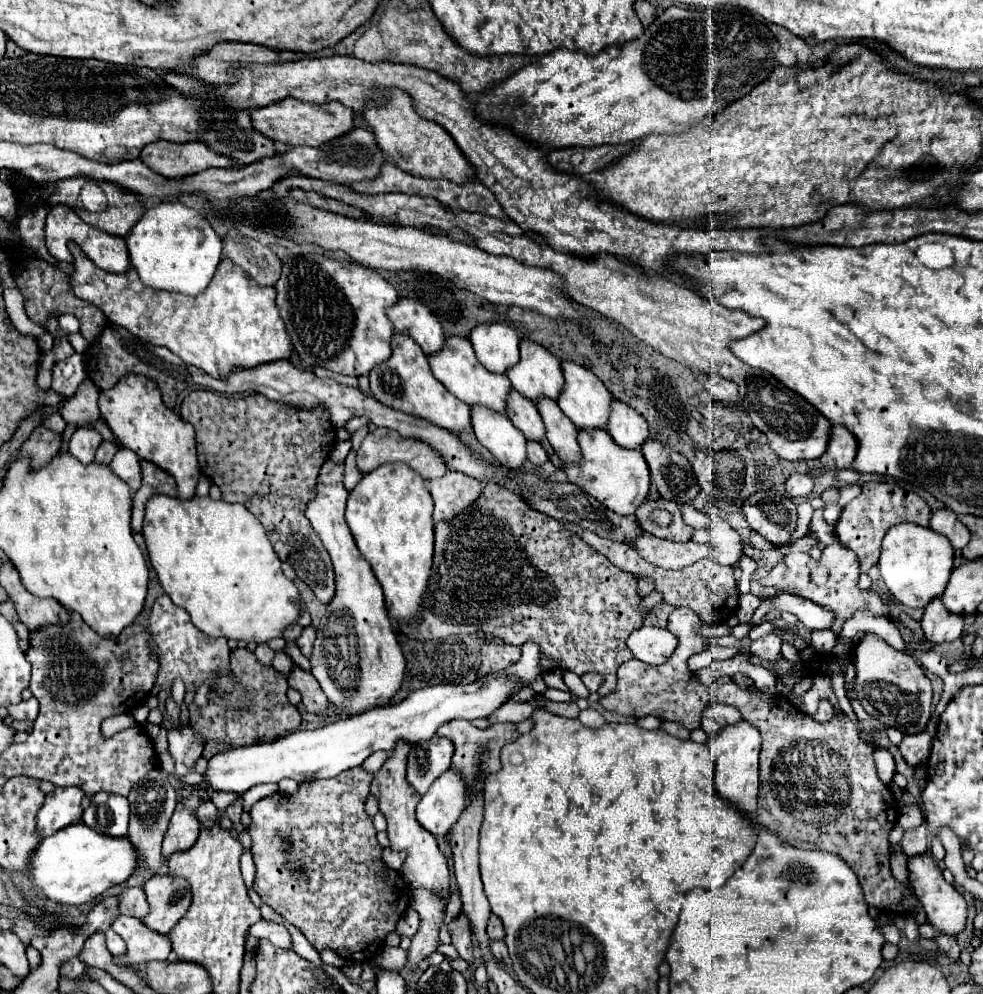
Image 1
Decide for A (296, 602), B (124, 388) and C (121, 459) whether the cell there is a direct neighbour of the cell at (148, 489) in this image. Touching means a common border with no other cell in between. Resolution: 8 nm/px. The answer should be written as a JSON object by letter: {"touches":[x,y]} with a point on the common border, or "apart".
{"A":{"touches":[146,506]},"B":{"touches":[164,470]},"C":{"touches":[140,477]}}

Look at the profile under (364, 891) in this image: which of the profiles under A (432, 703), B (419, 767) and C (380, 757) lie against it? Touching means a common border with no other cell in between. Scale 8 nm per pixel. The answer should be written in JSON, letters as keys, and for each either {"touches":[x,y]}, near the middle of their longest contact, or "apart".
{"A":{"touches":[330,777]},"B":"apart","C":{"touches":[366,770]}}

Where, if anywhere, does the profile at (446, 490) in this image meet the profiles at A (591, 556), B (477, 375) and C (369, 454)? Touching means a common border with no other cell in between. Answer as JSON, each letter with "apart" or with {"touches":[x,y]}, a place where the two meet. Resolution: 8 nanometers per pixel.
{"A":{"touches":[463,511]},"B":"apart","C":{"touches":[438,476]}}

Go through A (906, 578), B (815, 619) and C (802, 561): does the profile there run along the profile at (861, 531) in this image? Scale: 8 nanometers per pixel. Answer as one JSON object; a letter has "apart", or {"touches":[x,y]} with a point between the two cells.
{"A":{"touches":[894,526]},"B":"apart","C":{"touches":[853,552]}}

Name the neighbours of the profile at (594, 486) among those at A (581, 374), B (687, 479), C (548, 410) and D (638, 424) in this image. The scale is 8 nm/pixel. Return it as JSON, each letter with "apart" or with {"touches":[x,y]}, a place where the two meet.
{"A":{"touches":[593,428]},"B":{"touches":[647,468]},"C":{"touches":[580,452]},"D":{"touches":[617,444]}}

